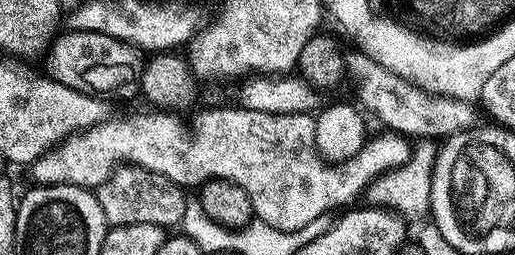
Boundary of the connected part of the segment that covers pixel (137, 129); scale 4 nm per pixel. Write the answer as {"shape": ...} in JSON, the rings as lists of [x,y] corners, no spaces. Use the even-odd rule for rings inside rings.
{"shape":[[[244,106],[236,107],[209,108],[206,112],[199,113],[193,122],[193,133],[185,132],[184,126],[177,121],[180,119],[164,110],[148,110],[149,112],[141,112],[138,116],[117,116],[114,120],[102,119],[101,123],[92,124],[87,129],[73,133],[56,147],[44,152],[31,166],[31,172],[37,179],[34,181],[38,185],[70,184],[96,190],[122,162],[151,170],[171,182],[180,184],[186,190],[196,189],[209,180],[226,180],[235,182],[235,186],[240,186],[242,190],[247,190],[247,198],[251,198],[256,219],[267,226],[275,226],[275,230],[290,232],[303,230],[307,222],[315,222],[315,218],[329,216],[352,205],[352,200],[356,196],[360,197],[370,182],[409,160],[410,141],[404,135],[385,130],[381,132],[382,136],[377,136],[374,140],[373,137],[366,139],[359,154],[355,154],[350,160],[345,160],[342,164],[330,164],[322,158],[314,145],[312,115],[267,114]]]}

